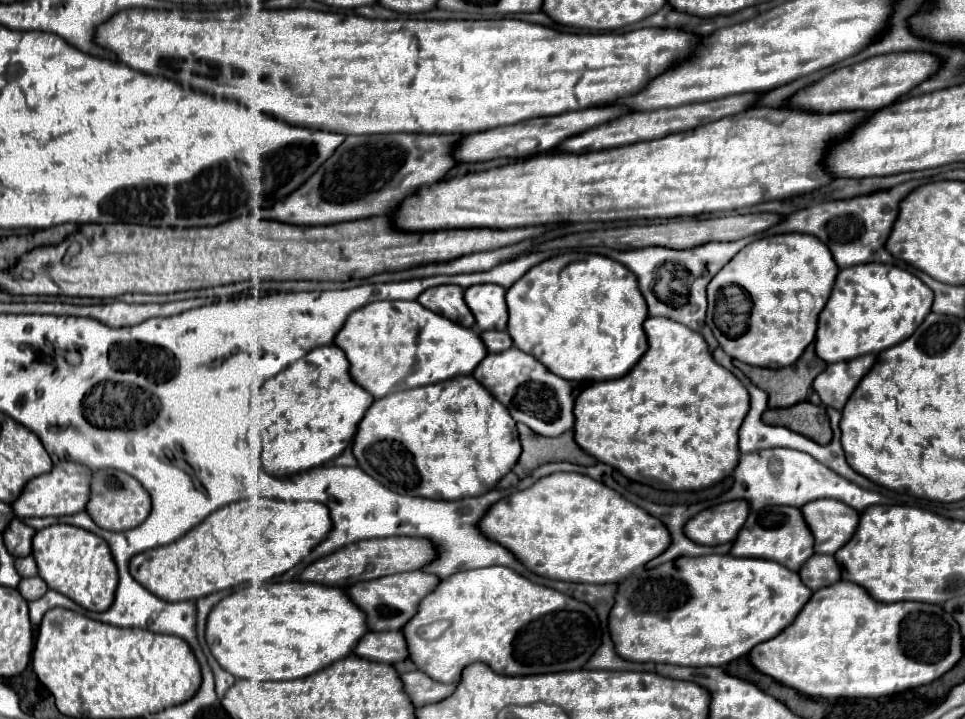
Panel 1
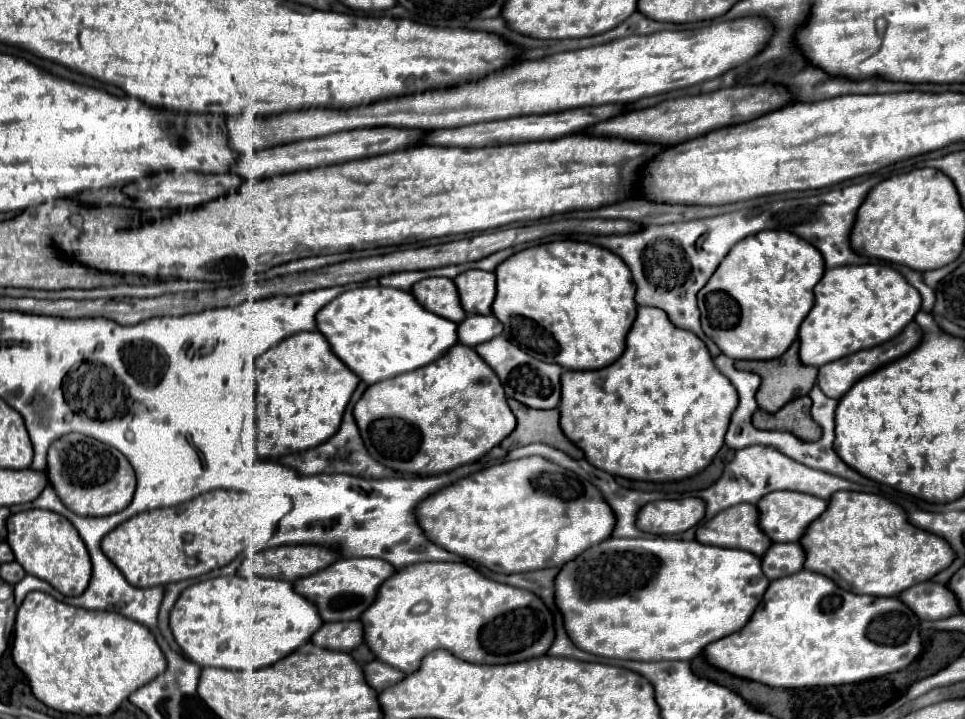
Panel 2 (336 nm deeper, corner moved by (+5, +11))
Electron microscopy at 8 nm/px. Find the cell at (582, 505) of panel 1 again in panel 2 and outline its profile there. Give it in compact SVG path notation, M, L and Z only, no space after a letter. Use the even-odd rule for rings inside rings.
M528 456L490 466L432 494L418 506L418 522L426 530L426 536L442 548L470 558L492 572L516 574L564 566L564 562L570 562L576 554L584 554L588 546L610 538L616 528L616 514L592 482L546 458Z

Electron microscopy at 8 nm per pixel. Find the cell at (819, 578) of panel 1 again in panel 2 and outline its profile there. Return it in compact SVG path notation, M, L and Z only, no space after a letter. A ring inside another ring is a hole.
M798 542L772 544L770 550L762 556L762 570L770 580L774 580L800 572L804 568L804 562L806 554Z

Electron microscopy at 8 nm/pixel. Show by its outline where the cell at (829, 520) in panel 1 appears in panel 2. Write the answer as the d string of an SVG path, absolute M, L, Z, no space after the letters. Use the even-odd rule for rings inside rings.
M770 492L758 502L760 528L772 542L798 542L828 502L804 492Z

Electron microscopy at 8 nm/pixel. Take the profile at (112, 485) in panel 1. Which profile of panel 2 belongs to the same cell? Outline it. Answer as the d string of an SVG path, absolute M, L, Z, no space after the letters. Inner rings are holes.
M66 434L50 446L48 478L64 506L80 516L116 514L132 502L136 490L136 476L130 462L116 448L82 434Z

